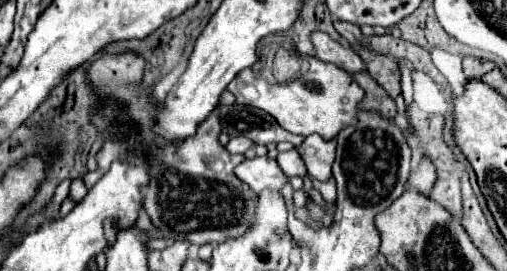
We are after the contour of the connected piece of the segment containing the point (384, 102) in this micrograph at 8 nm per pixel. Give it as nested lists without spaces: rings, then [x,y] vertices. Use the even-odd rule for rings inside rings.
[[[361,70],[359,74],[351,74],[353,80],[365,90],[365,98],[359,102],[359,108],[363,106],[363,110],[381,110],[383,116],[393,118],[395,116],[395,102],[387,96],[387,92],[383,88],[377,86],[377,82],[371,78],[369,72]]]

